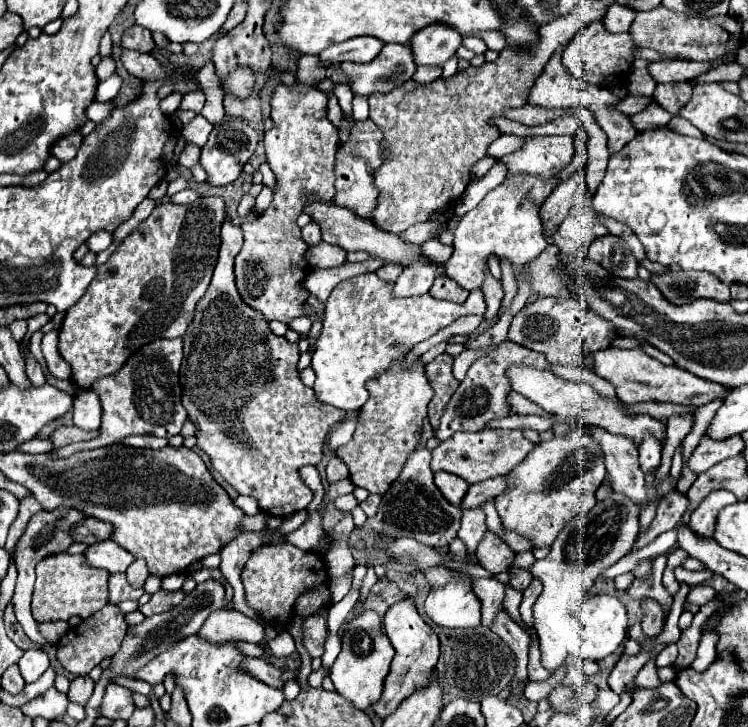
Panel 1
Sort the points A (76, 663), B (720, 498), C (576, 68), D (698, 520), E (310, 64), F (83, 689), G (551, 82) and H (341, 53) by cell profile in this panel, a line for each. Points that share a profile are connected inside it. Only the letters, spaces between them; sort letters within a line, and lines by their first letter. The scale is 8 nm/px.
A
B D
C
E
F
G
H

